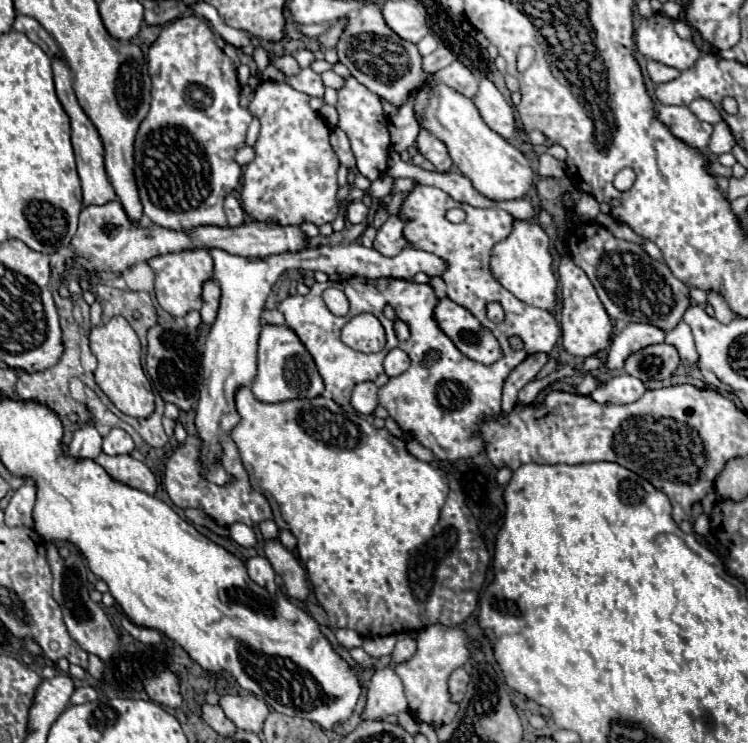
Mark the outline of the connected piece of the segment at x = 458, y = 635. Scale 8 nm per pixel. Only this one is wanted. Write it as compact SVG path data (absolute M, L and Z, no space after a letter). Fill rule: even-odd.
M429 625L421 629L421 635L417 637L417 651L415 655L405 661L395 665L395 673L403 681L407 701L411 705L411 711L417 715L419 721L425 721L433 727L439 727L443 723L449 723L455 713L457 705L449 701L449 691L447 691L447 679L451 671L457 667L463 667L469 659L469 637L459 629L459 627L443 627L443 625ZM413 703L417 709L413 709Z

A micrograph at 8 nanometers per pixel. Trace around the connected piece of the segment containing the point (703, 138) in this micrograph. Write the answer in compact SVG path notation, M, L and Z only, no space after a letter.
M655 103L655 115L657 119L667 125L667 129L681 139L685 145L697 149L697 151L705 151L713 125L699 121L687 107L667 107L667 105L659 105Z

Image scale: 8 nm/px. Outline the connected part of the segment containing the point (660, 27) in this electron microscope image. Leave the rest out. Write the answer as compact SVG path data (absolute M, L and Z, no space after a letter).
M655 13L649 19L639 17L635 45L645 59L653 59L679 71L691 69L701 55L693 41L681 39L673 29L673 21L661 13Z

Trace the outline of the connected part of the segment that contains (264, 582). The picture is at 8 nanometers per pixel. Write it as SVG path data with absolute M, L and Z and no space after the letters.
M251 557L249 561L247 561L247 571L249 571L249 577L257 583L257 585L261 585L261 587L265 587L269 593L275 593L277 591L277 585L275 585L275 571L273 571L273 567L271 567L271 563L269 563L269 559L267 557Z

